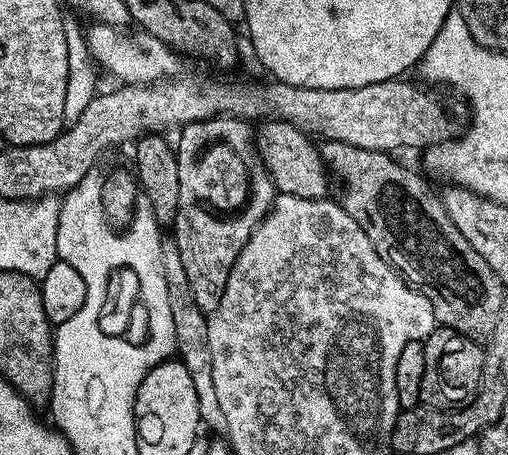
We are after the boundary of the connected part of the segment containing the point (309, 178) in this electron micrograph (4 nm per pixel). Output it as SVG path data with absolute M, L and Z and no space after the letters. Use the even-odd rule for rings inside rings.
M267 118L258 127L253 132L255 152L271 175L276 193L293 198L324 199L328 195L327 187L333 184L333 180L328 173L327 165L323 163L316 141L311 141L314 139L308 133L287 120Z

